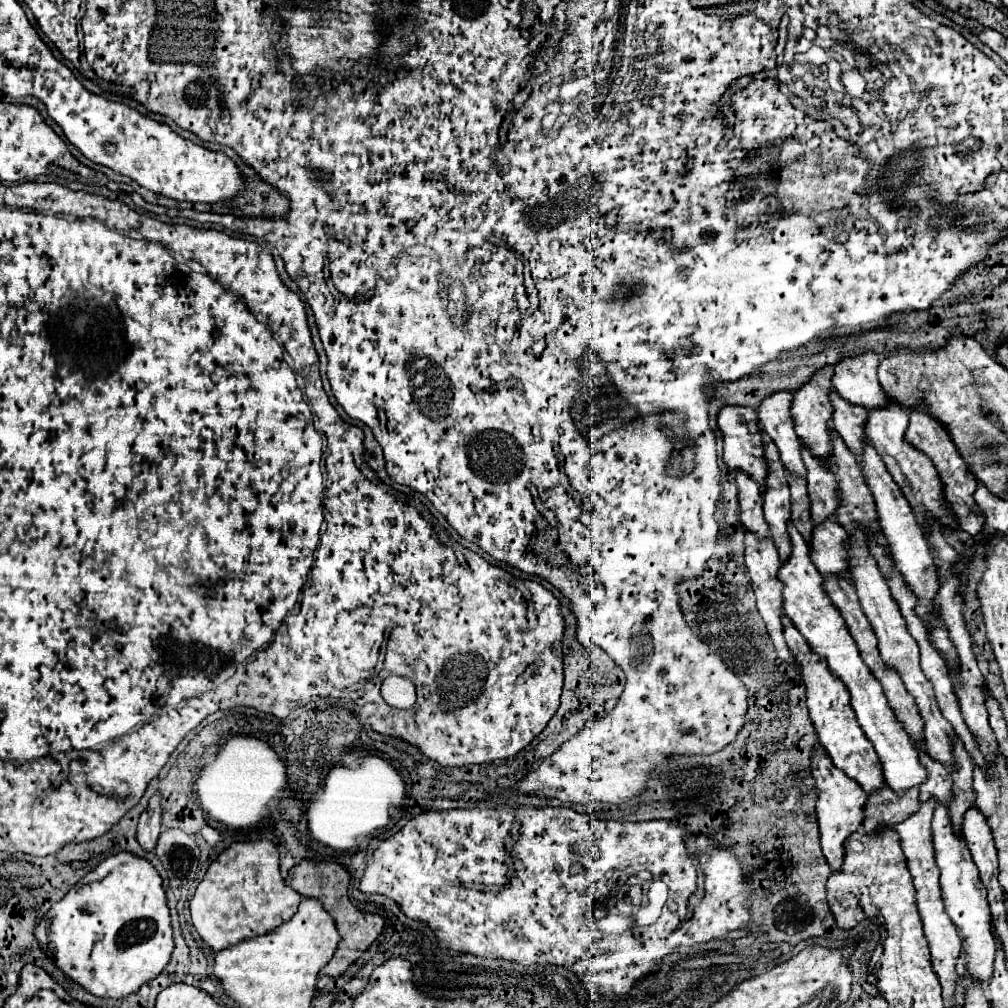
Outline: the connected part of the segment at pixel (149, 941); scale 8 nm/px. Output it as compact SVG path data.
M130 852L110 856L98 868L88 872L88 876L84 876L72 892L68 892L46 912L46 918L48 926L44 928L44 932L36 934L40 950L46 952L48 958L70 980L98 998L118 1000L126 998L132 992L138 992L142 984L148 984L166 968L174 950L170 910L162 888L162 878L148 860L138 858Z

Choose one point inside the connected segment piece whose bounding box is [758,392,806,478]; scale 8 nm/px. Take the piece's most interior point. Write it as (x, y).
(775, 418)

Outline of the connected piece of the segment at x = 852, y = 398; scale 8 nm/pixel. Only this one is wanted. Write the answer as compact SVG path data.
M874 352L860 354L856 358L844 358L834 366L834 390L854 406L862 406L866 410L884 408L888 404L888 396L884 388L880 388L876 368L882 356Z

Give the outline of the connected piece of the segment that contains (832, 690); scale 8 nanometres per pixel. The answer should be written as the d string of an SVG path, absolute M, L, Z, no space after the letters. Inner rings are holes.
M788 616L782 618L782 624L784 624L786 644L792 650L792 654L796 656L798 670L806 684L808 710L810 710L810 718L816 726L822 748L832 758L834 766L844 770L844 774L850 776L852 780L856 780L864 788L866 794L876 792L876 788L880 788L880 784L886 784L884 770L880 768L880 758L876 756L872 742L864 736L864 732L860 732L860 724L856 724L856 716L852 716L848 688L844 688L844 682L836 680L836 676L832 676L832 672L828 672L828 664L824 664L824 660L820 660L820 656L816 656L808 648L808 642L804 640L804 636L800 636L800 632L796 632L796 628L792 628L792 622L788 620Z

